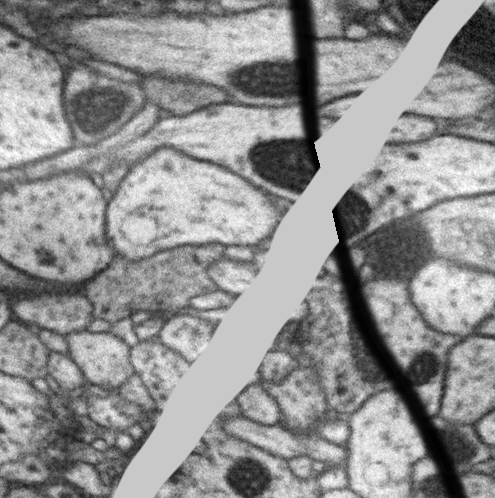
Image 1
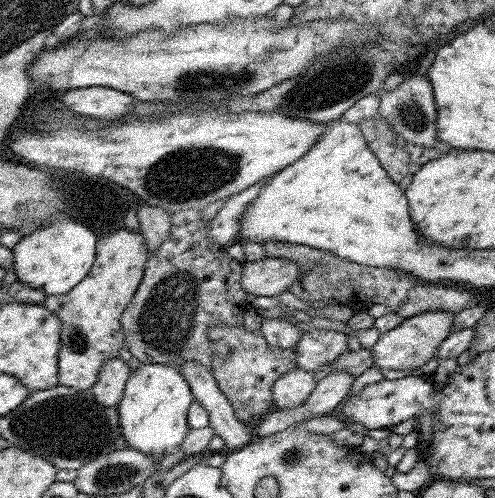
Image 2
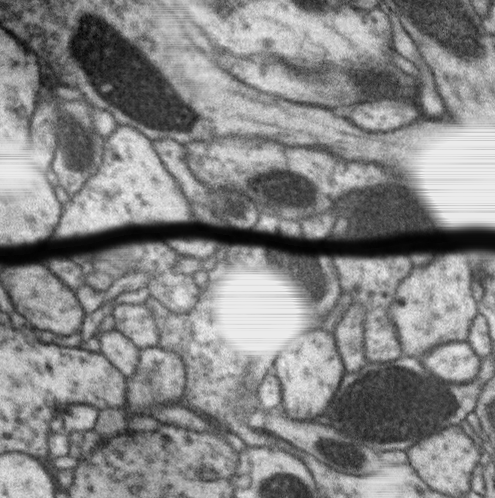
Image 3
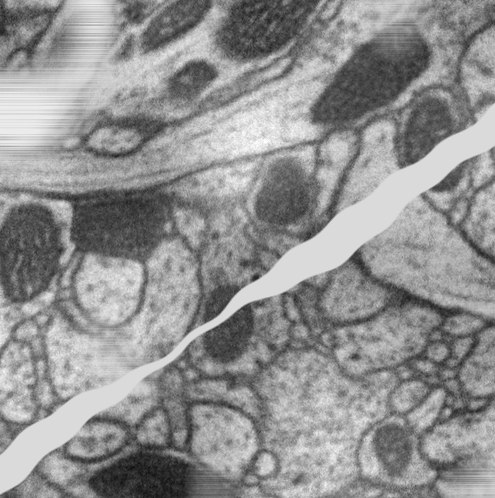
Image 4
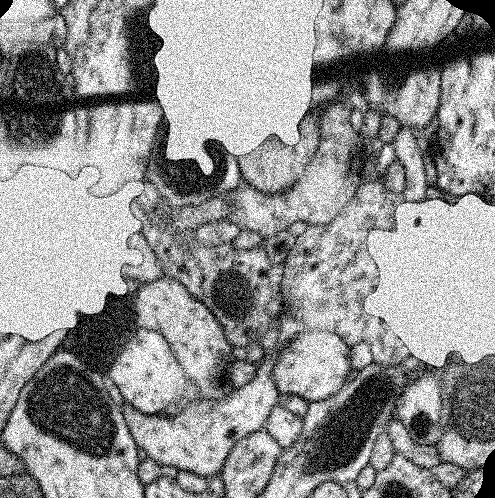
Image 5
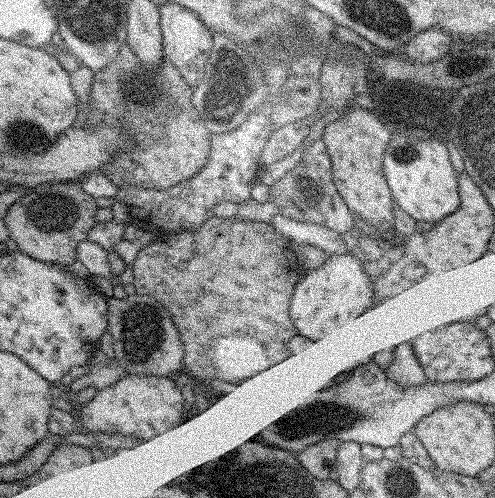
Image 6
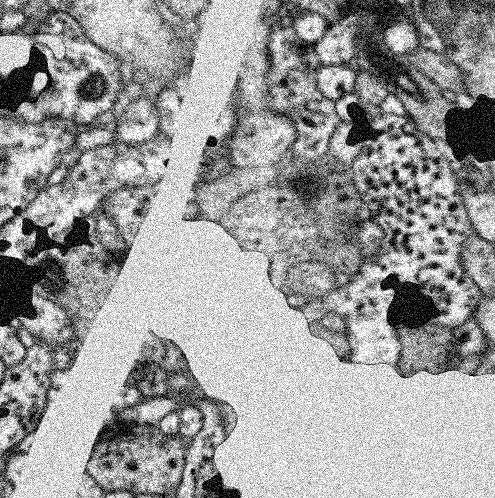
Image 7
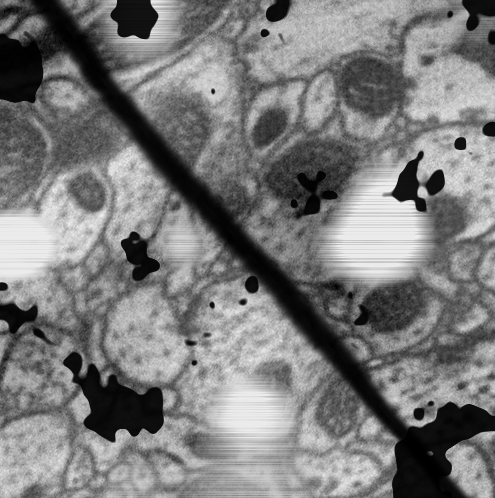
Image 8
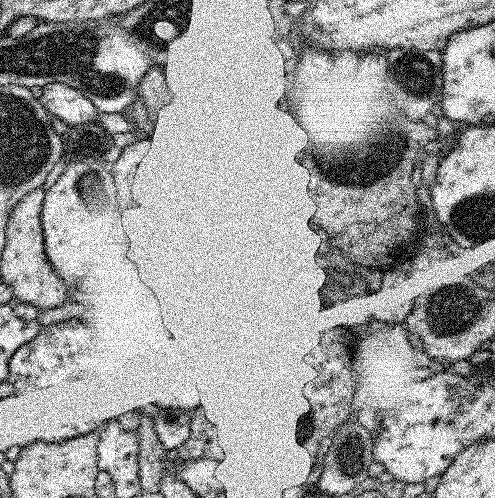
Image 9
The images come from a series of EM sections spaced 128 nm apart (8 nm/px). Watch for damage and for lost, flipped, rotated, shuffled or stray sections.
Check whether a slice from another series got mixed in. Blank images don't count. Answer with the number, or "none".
7

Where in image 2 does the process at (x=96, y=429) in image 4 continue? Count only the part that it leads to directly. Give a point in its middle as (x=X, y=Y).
(x=2, y=394)

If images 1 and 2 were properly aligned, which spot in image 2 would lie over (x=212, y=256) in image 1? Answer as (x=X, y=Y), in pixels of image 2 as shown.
(x=286, y=263)

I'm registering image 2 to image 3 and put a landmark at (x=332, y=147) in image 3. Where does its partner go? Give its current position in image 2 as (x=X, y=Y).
(x=135, y=134)

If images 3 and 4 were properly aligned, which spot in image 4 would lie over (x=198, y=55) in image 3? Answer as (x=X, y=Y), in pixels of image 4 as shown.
(x=304, y=61)

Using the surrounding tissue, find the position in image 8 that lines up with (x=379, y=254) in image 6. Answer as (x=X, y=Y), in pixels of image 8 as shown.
(x=105, y=303)

